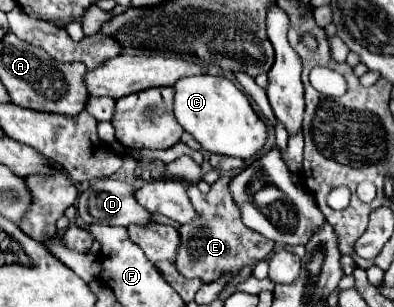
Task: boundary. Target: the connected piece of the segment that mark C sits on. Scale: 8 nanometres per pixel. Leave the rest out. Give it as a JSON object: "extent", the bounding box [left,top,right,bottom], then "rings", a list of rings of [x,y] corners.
{"extent":[174,75,266,159],"rings":[[[222,75],[182,77],[174,85],[174,115],[206,151],[248,159],[266,141],[266,125],[254,113],[248,97]]]}

